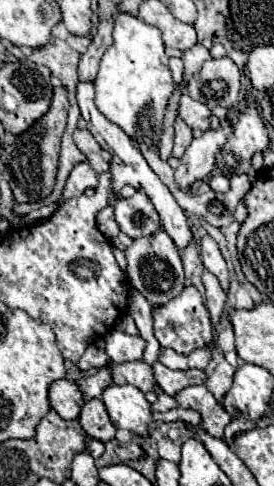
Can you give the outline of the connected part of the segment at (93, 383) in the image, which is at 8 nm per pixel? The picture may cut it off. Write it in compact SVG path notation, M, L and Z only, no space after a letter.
M101 368L95 376L91 378L81 378L79 380L79 386L85 394L85 398L101 398L103 390L107 386L113 384L113 378L111 378L111 368Z

